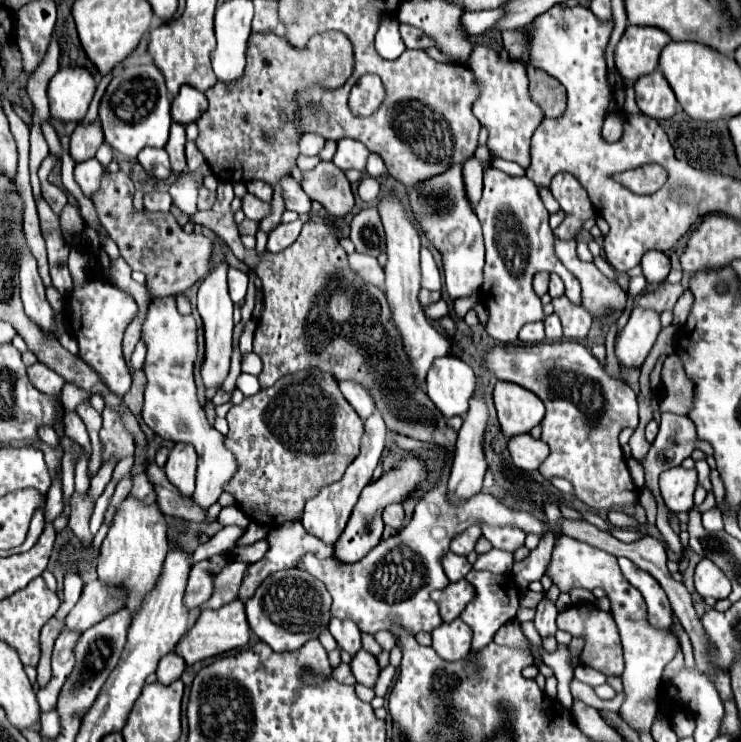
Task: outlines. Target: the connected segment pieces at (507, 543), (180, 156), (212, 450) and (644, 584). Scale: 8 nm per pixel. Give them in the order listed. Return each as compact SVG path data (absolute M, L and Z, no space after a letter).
M483 526L483 536L493 544L493 548L505 550L505 552L515 552L525 544L525 534L523 530L515 526Z
M173 122L171 136L169 136L169 142L165 144L165 150L171 158L173 172L185 172L187 164L185 164L185 126L183 124Z
M157 298L155 302L151 302L151 306L147 310L147 318L141 326L141 340L147 346L147 356L143 362L143 372L147 378L145 402L143 402L143 412L141 412L143 420L163 440L171 440L174 443L184 442L195 446L199 460L197 460L197 488L193 492L193 502L201 510L207 510L211 504L217 502L219 494L223 492L223 484L233 476L233 472L237 470L237 464L235 464L233 454L229 450L225 450L225 446L223 446L223 434L219 434L207 422L205 410L197 402L195 380L193 380L193 370L195 370L195 362L197 362L197 324L195 324L195 318L179 314L175 298Z
M619 558L619 568L627 582L643 594L647 602L647 622L655 630L671 630L671 606L659 582L645 570L637 568L629 558Z

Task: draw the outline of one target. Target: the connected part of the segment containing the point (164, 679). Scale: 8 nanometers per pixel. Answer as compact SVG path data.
M171 652L165 658L161 658L159 668L157 668L155 674L157 674L157 680L161 684L171 684L171 682L175 682L175 680L181 678L183 670L185 670L185 660L179 654Z

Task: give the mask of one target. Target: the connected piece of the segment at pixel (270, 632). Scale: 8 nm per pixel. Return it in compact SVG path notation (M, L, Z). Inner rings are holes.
M281 570L261 582L255 596L245 602L251 630L275 652L299 650L305 642L319 638L331 620L331 596L325 584L303 570Z

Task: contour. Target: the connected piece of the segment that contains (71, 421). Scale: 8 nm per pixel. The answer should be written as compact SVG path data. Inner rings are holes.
M75 410L65 412L64 425L66 436L86 450L89 462L92 453L89 435L85 424Z

